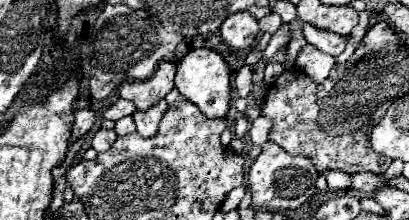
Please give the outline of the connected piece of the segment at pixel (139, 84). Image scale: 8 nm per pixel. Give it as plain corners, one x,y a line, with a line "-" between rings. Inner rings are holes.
162,61
150,79
124,81
118,93
122,99
132,101
140,111
146,111
174,89
174,75
176,75
176,63

